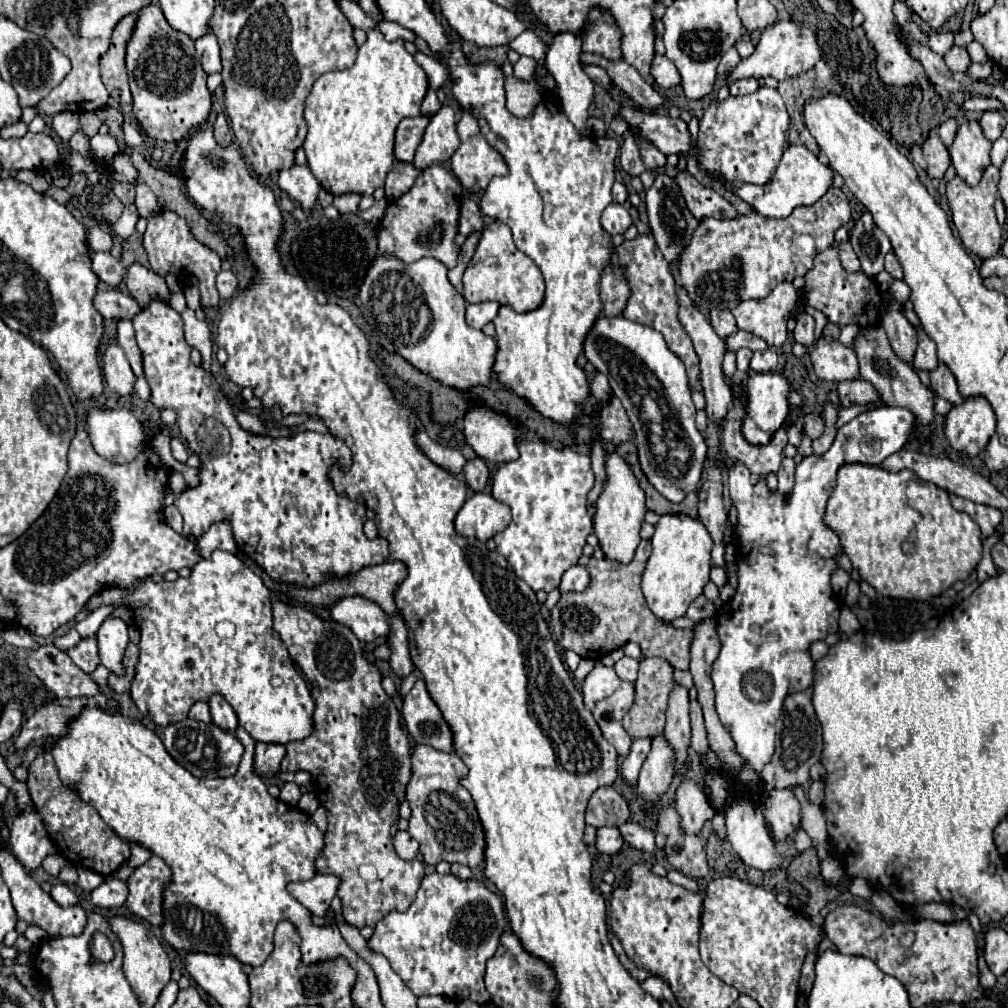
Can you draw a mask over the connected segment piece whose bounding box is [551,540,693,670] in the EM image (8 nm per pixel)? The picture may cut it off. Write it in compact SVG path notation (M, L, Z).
M641 540L635 550L635 558L629 564L621 564L609 558L591 558L587 570L591 574L591 584L585 592L565 592L561 600L551 610L553 636L563 650L573 650L581 658L599 660L611 650L621 648L627 642L641 646L645 658L657 656L667 660L673 668L689 668L689 648L693 642L693 630L673 628L659 622L645 604L641 594L641 576L651 556L651 540Z

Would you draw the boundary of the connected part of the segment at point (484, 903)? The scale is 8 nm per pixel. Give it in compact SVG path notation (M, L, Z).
M431 872L431 874L427 874L427 876L421 880L421 886L419 886L419 890L417 890L417 898L413 900L413 904L409 906L407 912L391 912L391 914L387 914L387 916L375 926L375 934L371 936L369 946L371 946L371 950L381 952L381 954L391 962L391 968L401 976L401 980L411 988L411 992L413 992L415 996L445 996L445 998L451 998L451 1000L455 1000L455 1002L461 1002L461 1000L471 998L471 1000L477 1002L477 1004L485 1004L485 1002L489 1002L489 992L485 990L485 984L483 984L485 962L495 954L497 944L499 944L499 936L501 936L501 932L505 930L505 926L507 926L507 918L505 918L505 910L503 910L503 900L501 900L495 892L491 892L485 884L481 884L481 882L473 880L473 878L471 878L471 880L461 880L461 878L453 876L453 874L443 874L443 876L441 876L441 874L437 874L437 872Z

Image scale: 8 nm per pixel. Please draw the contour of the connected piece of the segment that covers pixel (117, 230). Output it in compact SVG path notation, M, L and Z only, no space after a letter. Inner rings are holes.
M129 204L129 206L125 206L123 216L115 224L109 224L109 230L113 234L117 234L119 238L129 238L135 232L138 220L139 214L137 214L137 208L133 204Z

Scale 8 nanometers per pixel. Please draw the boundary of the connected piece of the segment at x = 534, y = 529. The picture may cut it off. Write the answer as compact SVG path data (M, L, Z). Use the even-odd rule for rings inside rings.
M575 426L575 444L555 446L547 440L517 440L519 458L499 464L497 472L491 476L491 494L511 508L511 522L505 530L493 536L497 552L505 556L513 572L525 580L533 592L551 592L559 586L561 576L567 568L577 564L587 544L587 536L593 532L593 520L587 514L587 494L595 484L591 470L591 430L589 426Z

